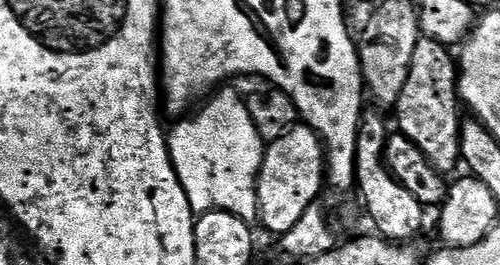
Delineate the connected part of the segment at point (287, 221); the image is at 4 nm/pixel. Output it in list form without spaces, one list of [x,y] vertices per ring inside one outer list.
[[[304,122],[293,125],[293,129],[283,134],[278,140],[272,141],[265,149],[265,157],[261,163],[261,172],[257,176],[257,210],[260,223],[265,223],[269,232],[283,234],[303,218],[307,206],[318,203],[317,195],[327,184],[327,149],[314,128]]]

